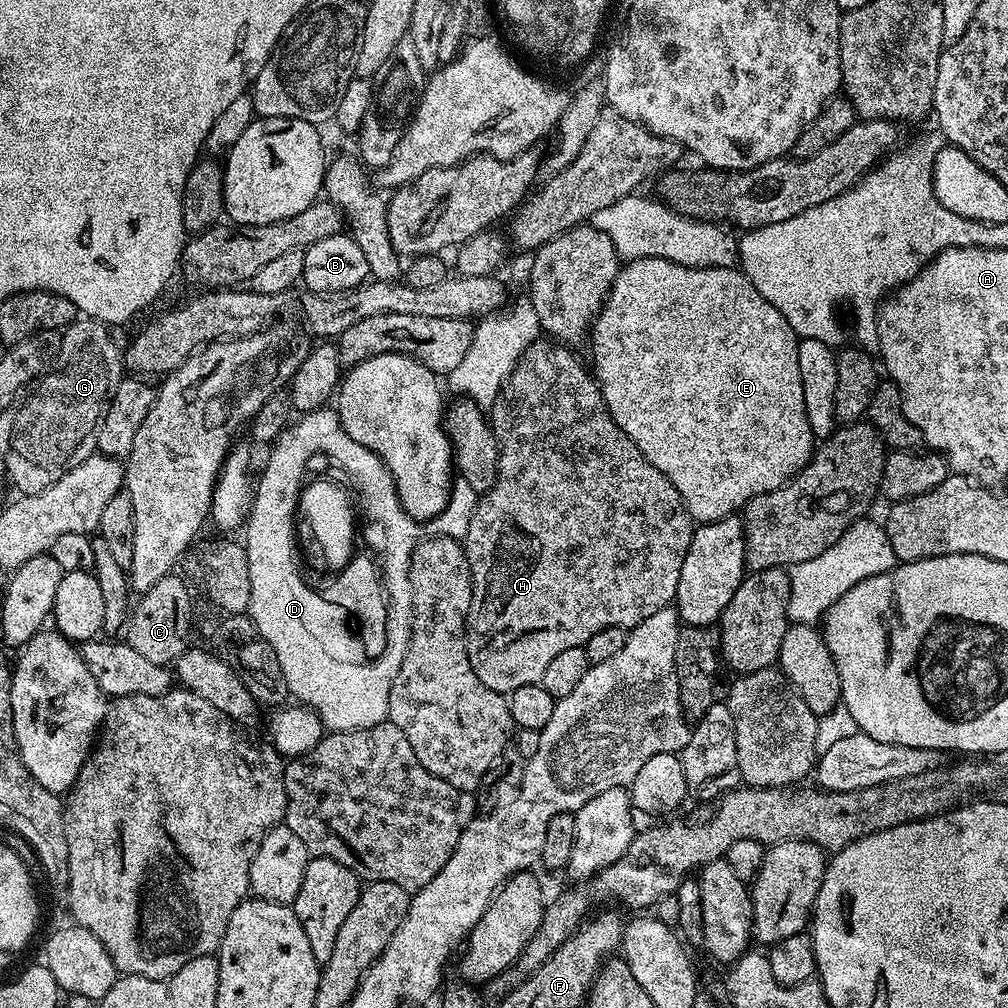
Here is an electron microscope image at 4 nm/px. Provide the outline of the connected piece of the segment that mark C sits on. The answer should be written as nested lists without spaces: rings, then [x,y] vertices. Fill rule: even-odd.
[[[169,574],[158,578],[150,590],[139,593],[126,625],[126,642],[134,646],[134,650],[143,654],[149,662],[168,666],[190,647],[188,631],[191,628],[192,596],[176,574]]]

